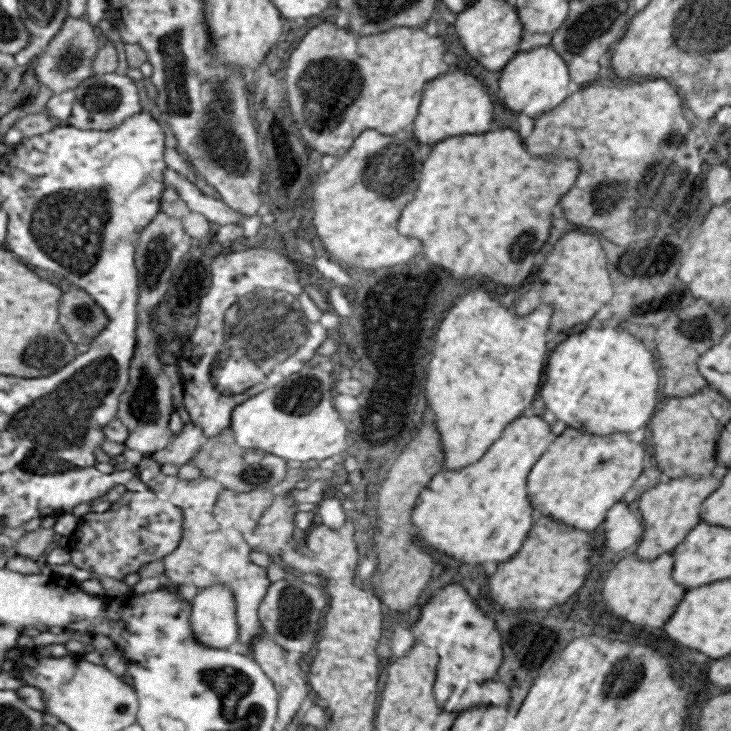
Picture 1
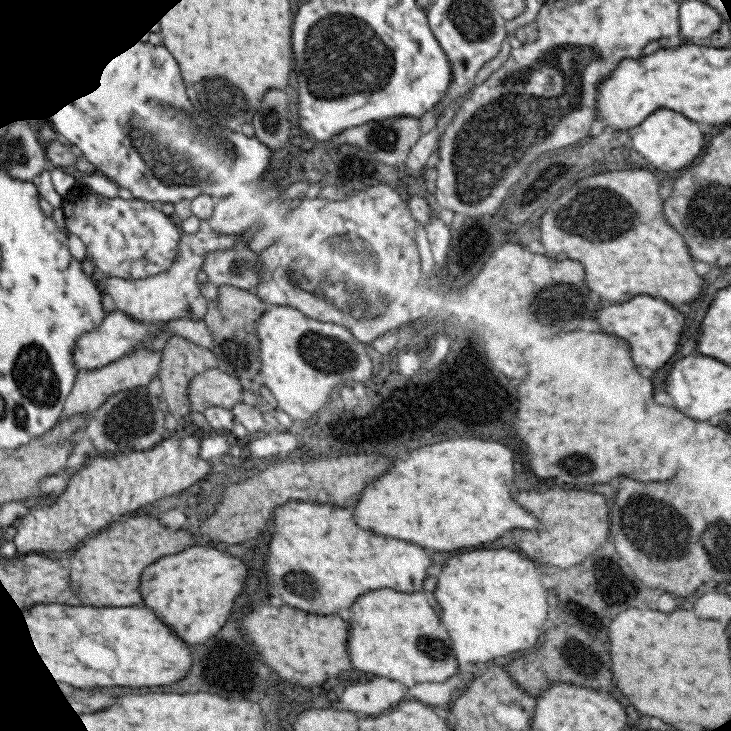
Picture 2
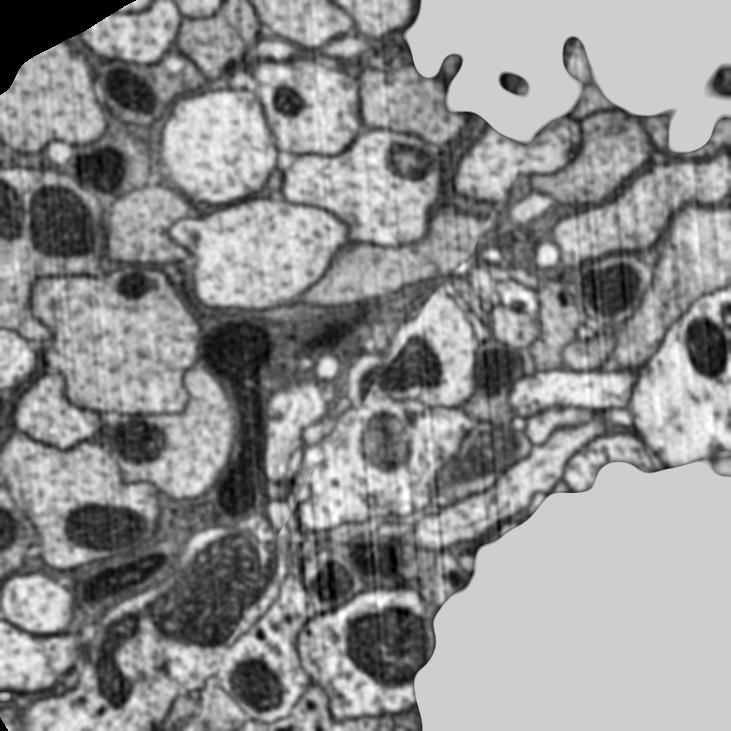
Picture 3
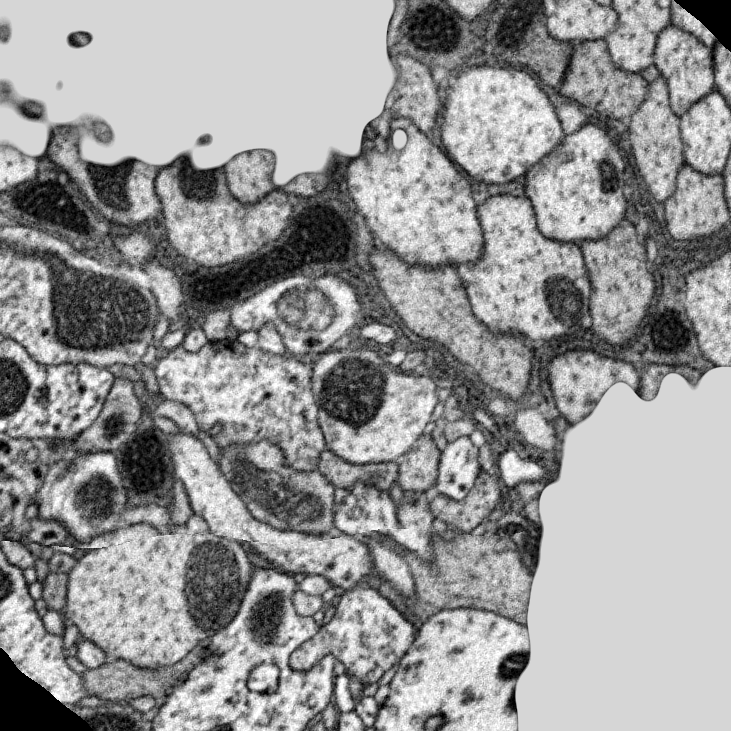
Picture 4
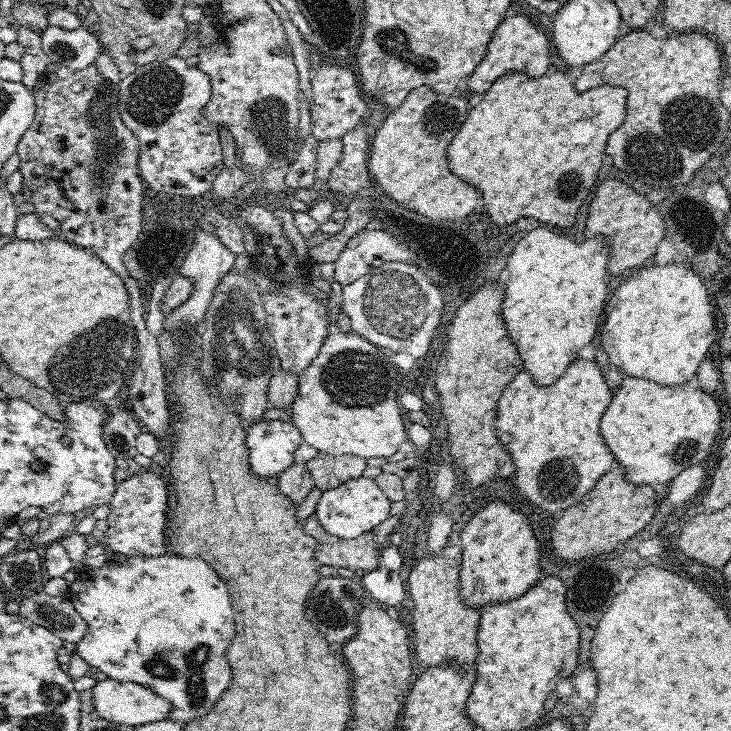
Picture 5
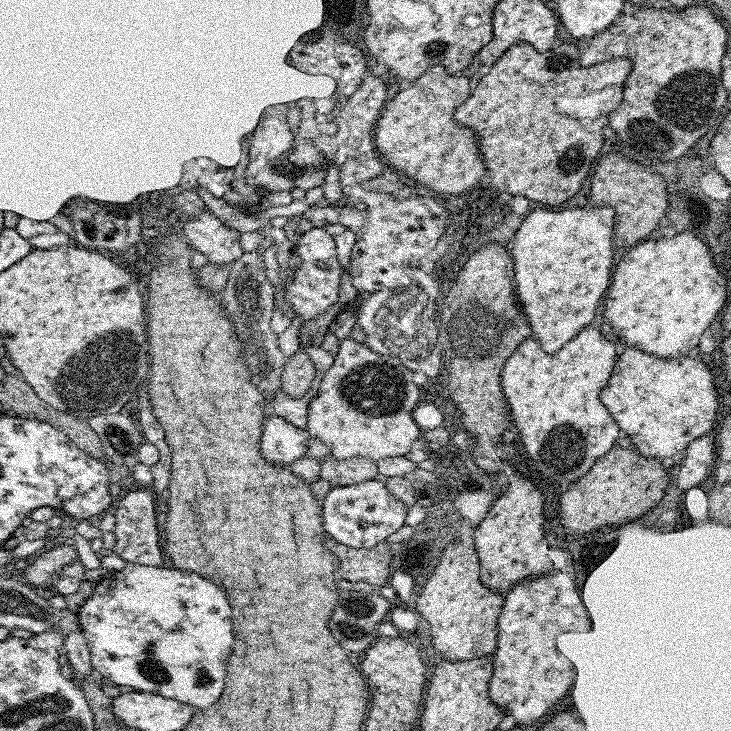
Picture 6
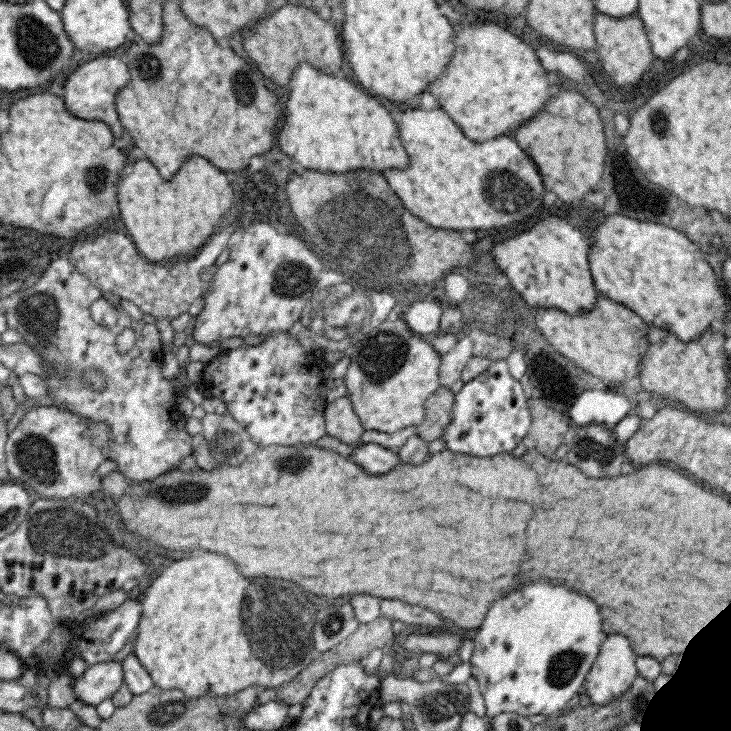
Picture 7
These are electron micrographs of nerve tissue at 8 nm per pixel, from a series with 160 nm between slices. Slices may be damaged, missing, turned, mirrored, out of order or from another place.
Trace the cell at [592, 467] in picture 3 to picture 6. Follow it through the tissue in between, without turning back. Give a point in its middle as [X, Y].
[135, 533]

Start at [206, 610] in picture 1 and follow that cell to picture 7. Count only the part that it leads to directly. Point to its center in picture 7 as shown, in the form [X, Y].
[375, 461]

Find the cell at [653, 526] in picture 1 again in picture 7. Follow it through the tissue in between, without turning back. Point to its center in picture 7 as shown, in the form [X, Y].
[558, 10]

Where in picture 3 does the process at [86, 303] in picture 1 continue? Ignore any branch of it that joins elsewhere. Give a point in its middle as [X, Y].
[450, 579]

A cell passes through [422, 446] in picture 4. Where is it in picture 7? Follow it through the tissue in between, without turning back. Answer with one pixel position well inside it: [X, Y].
[439, 409]

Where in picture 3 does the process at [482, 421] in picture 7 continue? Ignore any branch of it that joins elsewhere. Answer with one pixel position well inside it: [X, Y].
[513, 294]

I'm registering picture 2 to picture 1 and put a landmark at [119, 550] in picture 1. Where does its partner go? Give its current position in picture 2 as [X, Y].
[93, 227]

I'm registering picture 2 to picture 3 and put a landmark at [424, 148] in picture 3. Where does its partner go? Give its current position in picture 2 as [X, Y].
[304, 602]

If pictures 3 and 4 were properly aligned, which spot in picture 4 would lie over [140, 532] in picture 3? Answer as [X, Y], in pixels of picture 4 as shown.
[122, 230]

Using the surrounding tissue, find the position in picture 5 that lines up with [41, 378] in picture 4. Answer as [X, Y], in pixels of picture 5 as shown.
[174, 123]

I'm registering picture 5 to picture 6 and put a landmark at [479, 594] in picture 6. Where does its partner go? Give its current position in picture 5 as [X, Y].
[473, 583]

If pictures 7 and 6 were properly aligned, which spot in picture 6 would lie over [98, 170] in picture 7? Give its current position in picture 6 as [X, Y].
[457, 38]

